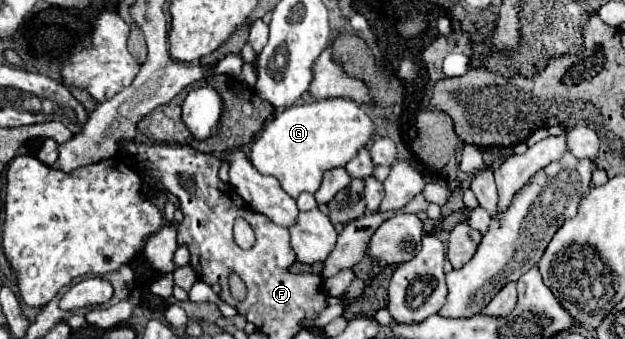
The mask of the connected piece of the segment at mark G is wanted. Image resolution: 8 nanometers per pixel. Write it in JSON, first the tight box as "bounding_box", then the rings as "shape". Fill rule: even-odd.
{"bounding_box":[251,98,373,198],"shape":[[[327,98],[327,100],[317,100],[311,104],[295,104],[289,106],[281,112],[275,114],[275,118],[265,124],[265,128],[259,132],[251,146],[251,164],[267,176],[275,176],[281,184],[281,188],[291,196],[297,198],[301,192],[311,192],[315,194],[321,186],[323,172],[335,168],[335,166],[345,166],[351,158],[355,158],[357,150],[363,148],[373,134],[373,122],[371,118],[351,100],[345,98]]]}

